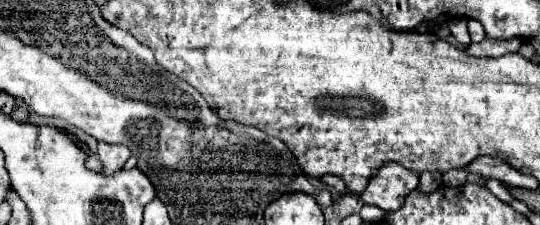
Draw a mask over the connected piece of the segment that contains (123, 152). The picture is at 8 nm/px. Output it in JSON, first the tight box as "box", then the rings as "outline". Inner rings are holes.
{"box":[97,143,131,173],"outline":[[[99,143],[97,155],[101,159],[101,163],[105,165],[103,173],[113,173],[123,169],[125,161],[131,157],[131,151],[125,145],[109,145],[109,143]]]}

